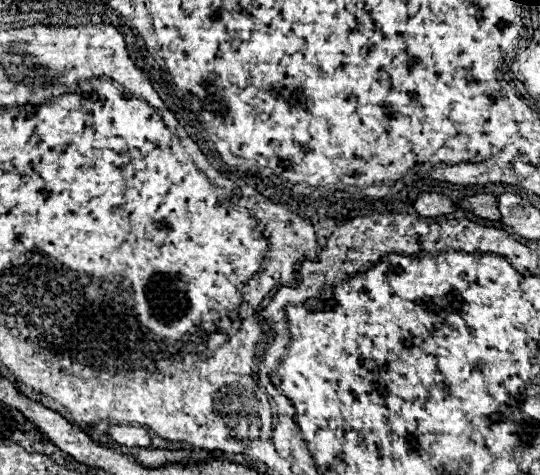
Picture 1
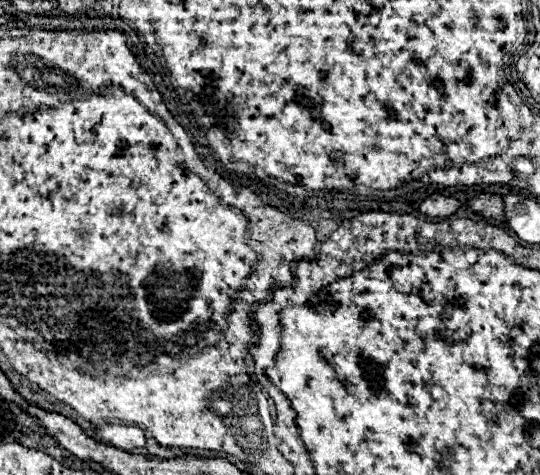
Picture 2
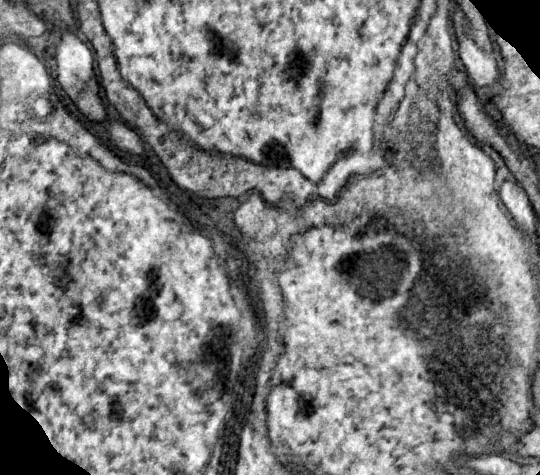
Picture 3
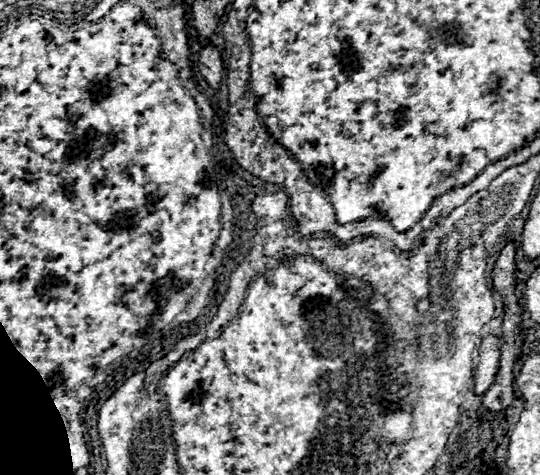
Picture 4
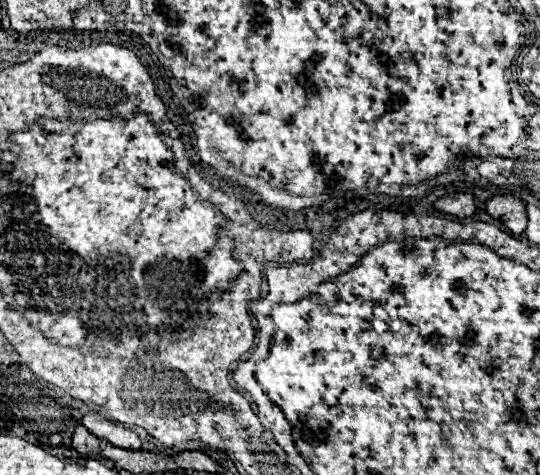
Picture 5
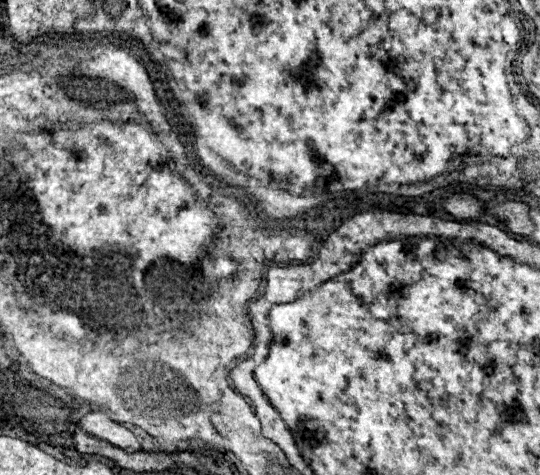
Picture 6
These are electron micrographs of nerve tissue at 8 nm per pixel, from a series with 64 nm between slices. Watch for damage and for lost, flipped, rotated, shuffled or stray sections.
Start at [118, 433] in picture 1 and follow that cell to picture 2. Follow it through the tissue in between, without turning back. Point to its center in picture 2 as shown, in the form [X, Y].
[126, 438]

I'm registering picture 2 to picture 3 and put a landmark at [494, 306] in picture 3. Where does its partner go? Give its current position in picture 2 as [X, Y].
[63, 347]

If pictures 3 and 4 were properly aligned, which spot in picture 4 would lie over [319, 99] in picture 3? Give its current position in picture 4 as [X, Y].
[392, 156]

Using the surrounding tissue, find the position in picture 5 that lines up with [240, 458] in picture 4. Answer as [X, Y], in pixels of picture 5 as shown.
[56, 175]

